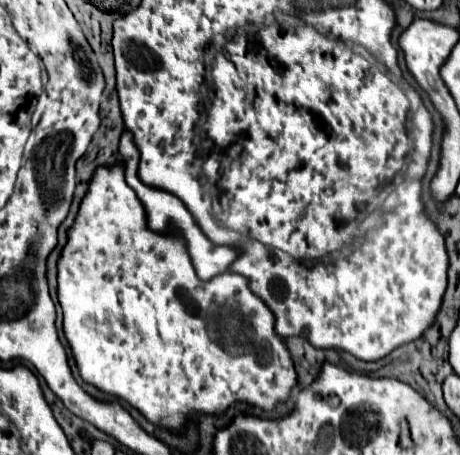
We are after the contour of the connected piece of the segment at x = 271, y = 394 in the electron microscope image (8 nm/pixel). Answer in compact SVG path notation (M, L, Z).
M118 163L114 167L98 167L94 177L92 177L88 193L86 193L82 207L78 211L76 223L68 233L68 243L66 243L62 257L58 261L58 299L60 299L62 311L64 311L64 333L66 333L70 347L72 347L72 353L74 353L74 359L78 363L82 379L86 383L92 383L94 387L98 387L104 393L110 393L110 395L116 395L116 397L128 401L144 417L148 417L152 423L156 423L164 429L178 431L184 427L186 419L198 417L200 413L218 415L218 413L226 411L232 403L250 403L254 407L272 411L276 407L276 403L288 399L290 389L296 385L294 363L292 363L292 357L290 357L284 341L274 331L272 311L268 311L268 307L256 295L252 295L252 291L248 289L248 283L240 275L236 275L236 277L214 277L206 283L200 281L194 267L192 267L192 261L190 261L190 255L186 251L182 237L180 235L154 233L148 229L146 217L144 217L144 207L142 207L140 199L136 197L136 193L124 181L122 163Z

